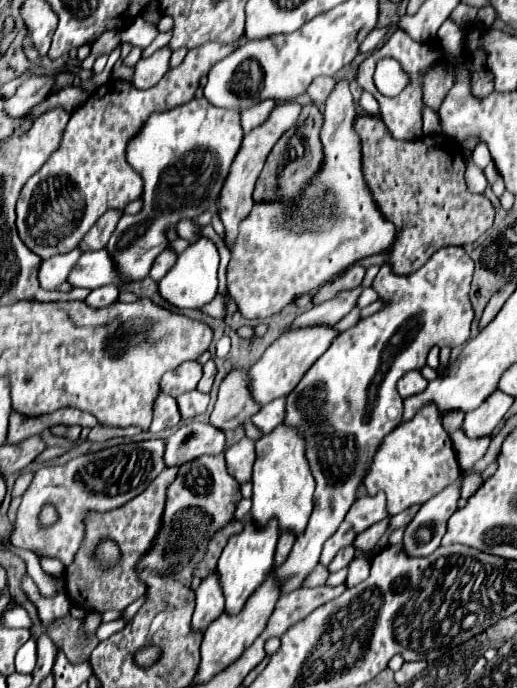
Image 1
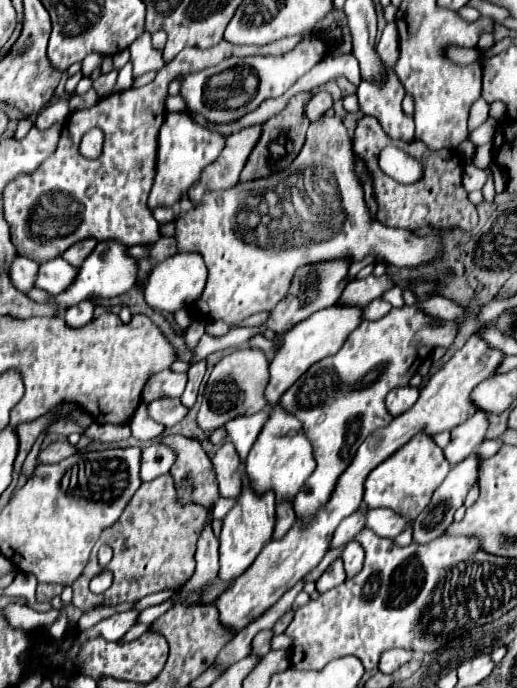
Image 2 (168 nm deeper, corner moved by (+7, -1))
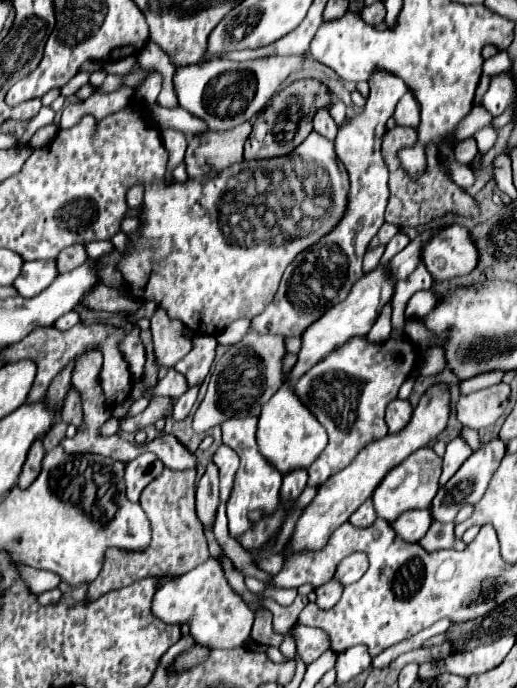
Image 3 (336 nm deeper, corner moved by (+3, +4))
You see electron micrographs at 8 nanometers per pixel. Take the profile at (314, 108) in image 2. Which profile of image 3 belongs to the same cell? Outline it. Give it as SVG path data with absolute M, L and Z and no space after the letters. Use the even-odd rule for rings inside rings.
M325 107L315 113L315 117L313 117L313 127L315 127L323 137L335 139L335 135L337 135L337 125L335 125L333 117L329 115L329 109L325 109Z

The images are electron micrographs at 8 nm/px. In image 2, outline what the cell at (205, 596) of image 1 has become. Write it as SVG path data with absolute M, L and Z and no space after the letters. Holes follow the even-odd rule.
M209 518L209 522L205 524L205 530L201 532L201 538L197 540L197 554L195 554L197 568L195 568L195 574L183 586L183 590L177 592L173 598L187 596L193 588L209 584L209 582L213 582L217 578L217 570L219 570L219 540L213 536L211 520L213 518Z

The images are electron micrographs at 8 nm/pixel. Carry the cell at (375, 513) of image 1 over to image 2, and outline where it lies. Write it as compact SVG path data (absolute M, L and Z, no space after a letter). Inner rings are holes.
M367 508L367 528L371 528L377 536L383 538L395 538L397 534L401 534L407 526L411 526L411 520L401 518L399 514L395 514L393 510L387 508L379 508L379 510L371 510Z

